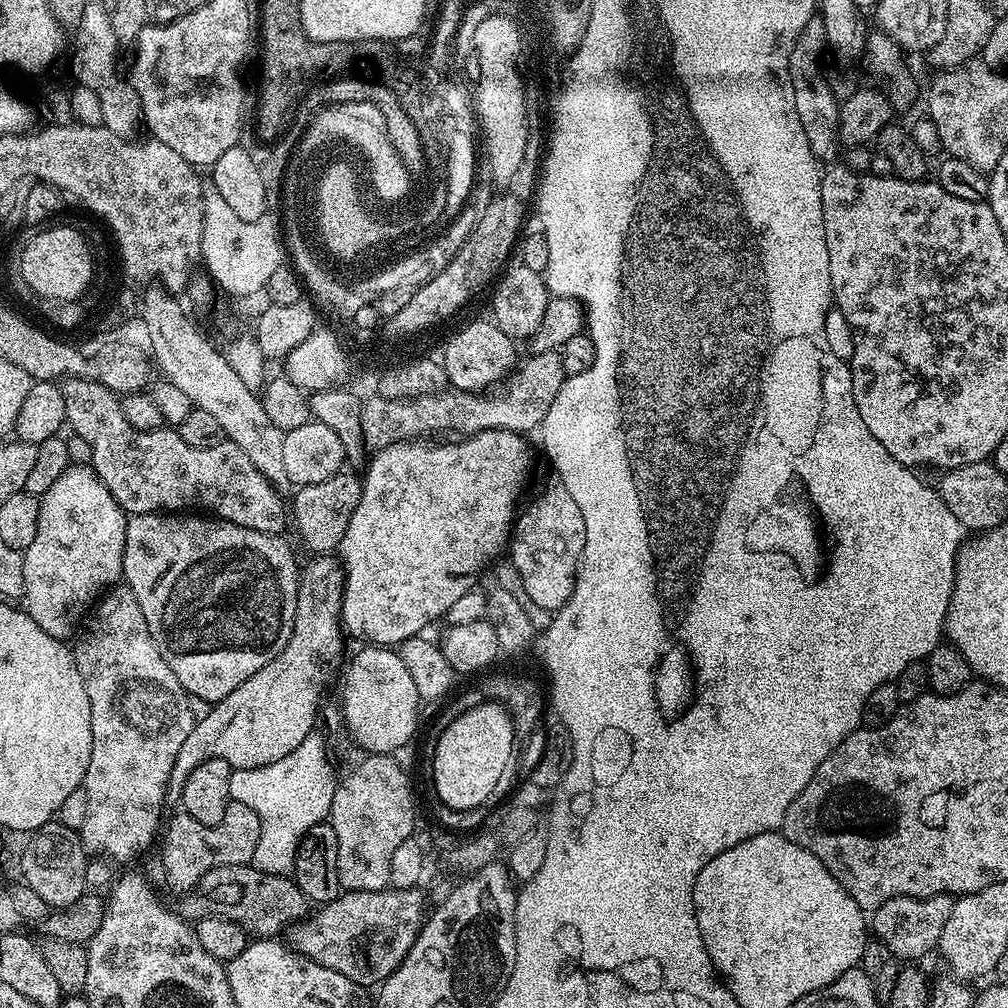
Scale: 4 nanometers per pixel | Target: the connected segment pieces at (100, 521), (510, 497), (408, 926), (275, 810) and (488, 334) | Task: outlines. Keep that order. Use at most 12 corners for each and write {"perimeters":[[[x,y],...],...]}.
{"perimeters":[[[87,463],[39,497],[22,600],[73,639],[124,575],[128,516]],[[524,440],[367,461],[340,622],[399,646],[510,544]],[[415,888],[345,892],[286,932],[298,954],[379,986],[426,919]],[[308,743],[237,768],[230,801],[258,814],[252,864],[291,873],[308,827]],[[491,319],[460,328],[442,363],[457,392],[483,392],[517,367]]]}

